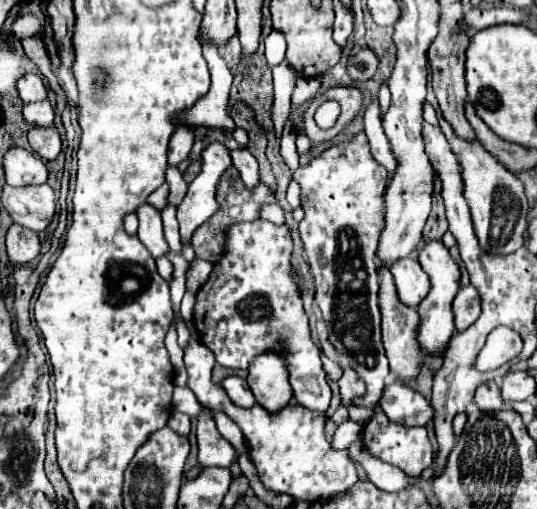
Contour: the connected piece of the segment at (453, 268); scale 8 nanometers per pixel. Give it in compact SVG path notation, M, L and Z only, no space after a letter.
M427 242L425 248L419 252L419 264L423 266L423 270L427 272L429 280L431 280L431 290L427 294L427 298L423 298L423 302L419 304L419 346L421 350L435 358L447 352L447 342L451 340L451 330L455 330L453 326L453 312L451 312L451 302L459 290L459 266L457 262L451 258L449 250L443 246L443 242Z

